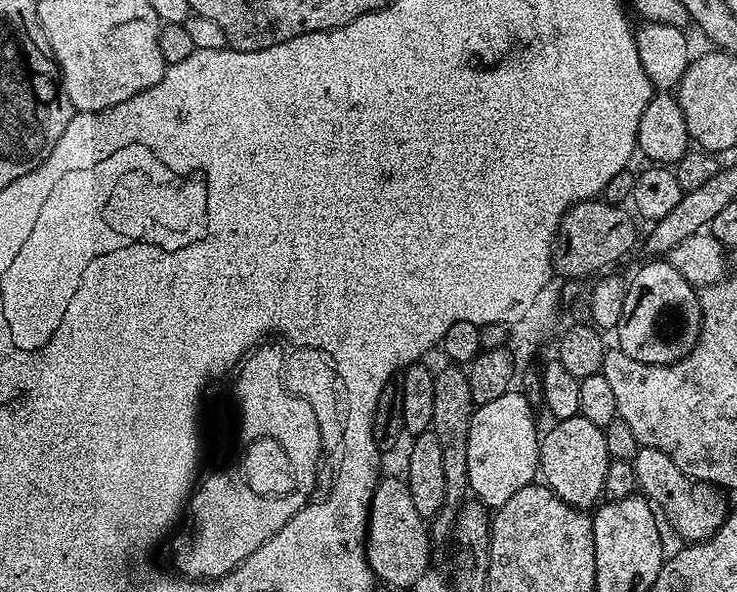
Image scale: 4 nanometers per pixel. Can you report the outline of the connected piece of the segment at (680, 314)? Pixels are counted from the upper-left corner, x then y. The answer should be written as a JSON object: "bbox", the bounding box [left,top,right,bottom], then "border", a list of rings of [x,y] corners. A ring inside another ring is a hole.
{"bbox":[614,258,700,364],"border":[[[656,258],[653,264],[644,264],[636,272],[636,277],[626,284],[622,318],[614,330],[619,351],[625,352],[637,364],[676,364],[696,344],[696,336],[700,333],[700,302],[697,289],[674,266],[670,266],[667,259]]]}

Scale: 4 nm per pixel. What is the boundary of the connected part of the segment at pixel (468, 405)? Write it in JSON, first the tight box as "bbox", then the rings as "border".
{"bbox":[432,366,474,505],"border":[[[447,366],[435,373],[434,382],[434,418],[432,431],[438,438],[438,446],[442,446],[442,475],[446,477],[445,501],[449,505],[459,505],[469,495],[468,471],[466,470],[466,442],[474,405],[470,394],[468,373],[460,366]]]}

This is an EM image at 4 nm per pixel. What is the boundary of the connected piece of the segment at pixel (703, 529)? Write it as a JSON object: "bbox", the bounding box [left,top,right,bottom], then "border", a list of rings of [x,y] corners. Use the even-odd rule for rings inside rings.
{"bbox":[631,446,721,542],"border":[[[642,446],[631,461],[639,491],[659,509],[662,516],[662,511],[664,511],[669,526],[684,539],[684,542],[703,542],[710,539],[719,530],[721,517],[712,516],[712,511],[716,508],[716,495],[718,495],[717,489],[713,485],[703,484],[700,480],[692,480],[686,474],[682,474],[682,470],[678,470],[678,466],[674,466],[672,459],[666,454],[662,454],[662,450]]]}

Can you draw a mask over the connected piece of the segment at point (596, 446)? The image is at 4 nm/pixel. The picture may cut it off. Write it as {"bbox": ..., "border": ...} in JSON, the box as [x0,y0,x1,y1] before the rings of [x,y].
{"bbox":[539,415,610,510],"border":[[[581,415],[556,420],[553,425],[548,433],[540,436],[539,475],[562,502],[581,510],[591,509],[604,496],[606,466],[610,459],[604,430],[594,426],[594,422],[586,422]]]}

